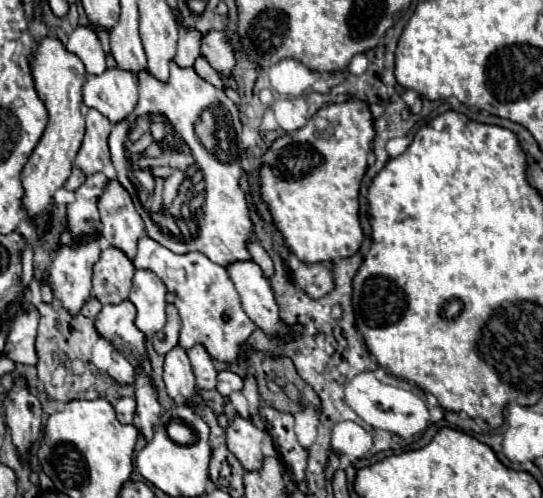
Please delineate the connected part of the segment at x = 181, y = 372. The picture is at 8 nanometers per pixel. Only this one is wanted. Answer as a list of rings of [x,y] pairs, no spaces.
[[[178,345],[174,347],[164,361],[164,383],[168,389],[168,397],[176,405],[190,405],[192,411],[202,417],[210,427],[210,439],[216,439],[224,433],[224,429],[218,425],[214,411],[204,403],[196,389],[196,379],[192,373],[192,365],[186,357],[186,351]]]

